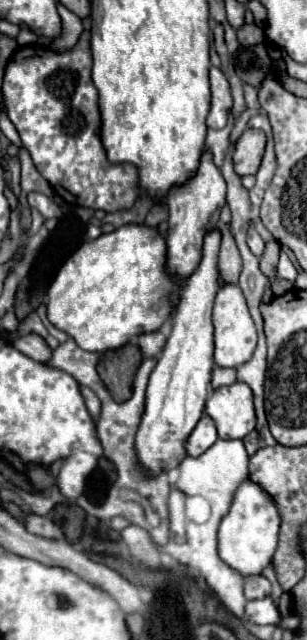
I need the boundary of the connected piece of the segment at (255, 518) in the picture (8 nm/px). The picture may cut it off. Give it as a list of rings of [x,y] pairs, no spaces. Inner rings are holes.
[[[251,478],[243,480],[233,494],[231,508],[219,526],[219,556],[243,576],[261,574],[271,564],[279,534],[279,512],[275,500]]]

